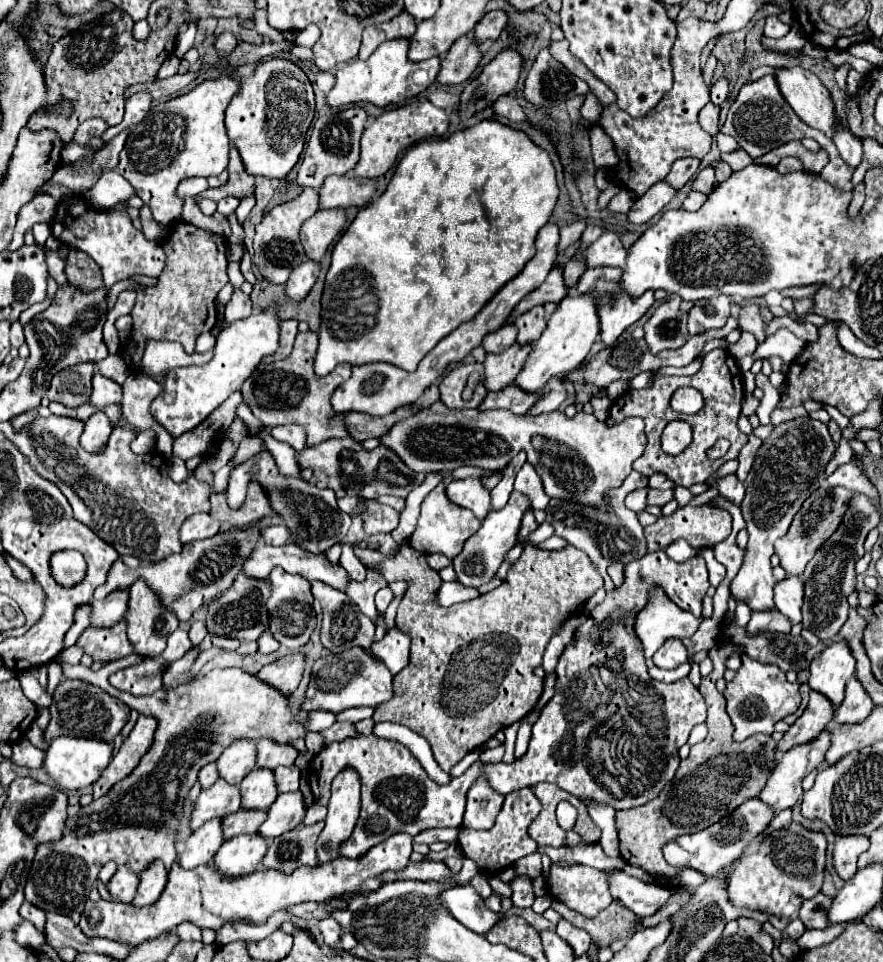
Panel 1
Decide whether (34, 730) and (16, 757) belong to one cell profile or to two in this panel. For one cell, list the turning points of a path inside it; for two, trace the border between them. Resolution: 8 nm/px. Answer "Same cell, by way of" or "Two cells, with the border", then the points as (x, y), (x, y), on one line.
Two cells, with the border (24, 737), (27, 738), (34, 746), (36, 746), (36, 748), (40, 748), (40, 750), (45, 751)

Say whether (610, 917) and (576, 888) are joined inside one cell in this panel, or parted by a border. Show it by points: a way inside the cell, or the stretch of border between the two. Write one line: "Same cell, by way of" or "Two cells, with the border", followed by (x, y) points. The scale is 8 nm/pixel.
Two cells, with the border (554, 899), (562, 902), (571, 910), (589, 918), (598, 916), (614, 901)

